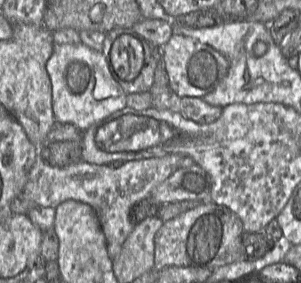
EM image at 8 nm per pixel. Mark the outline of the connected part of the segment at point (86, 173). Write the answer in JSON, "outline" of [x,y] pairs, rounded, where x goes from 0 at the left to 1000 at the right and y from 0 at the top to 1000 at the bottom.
{"outline":[[[558,544],[545,555],[409,572],[395,587],[306,583],[279,569],[219,590],[173,590],[126,551],[103,594],[70,693],[103,707],[120,728],[186,735],[229,707],[299,724],[319,749],[349,834],[359,901],[389,912],[405,869],[449,792],[432,770],[439,731],[498,696],[505,675],[565,625],[598,569],[625,551]]]}

